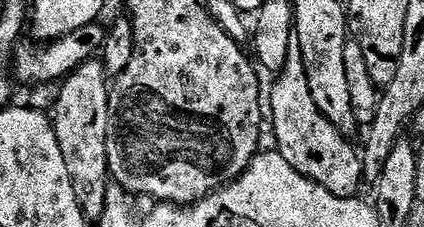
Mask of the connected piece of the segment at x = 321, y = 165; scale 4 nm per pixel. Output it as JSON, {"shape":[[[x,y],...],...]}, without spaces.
{"shape":[[[295,41],[290,45],[288,60],[283,69],[275,76],[276,84],[272,87],[272,131],[276,134],[275,150],[298,173],[307,179],[312,179],[319,187],[324,187],[334,197],[350,199],[354,197],[354,189],[362,189],[364,179],[364,164],[359,150],[356,151],[346,141],[345,132],[339,131],[334,135],[336,128],[325,115],[314,105],[314,97],[310,97],[310,81],[306,81],[306,69],[302,61],[302,45]]]}

